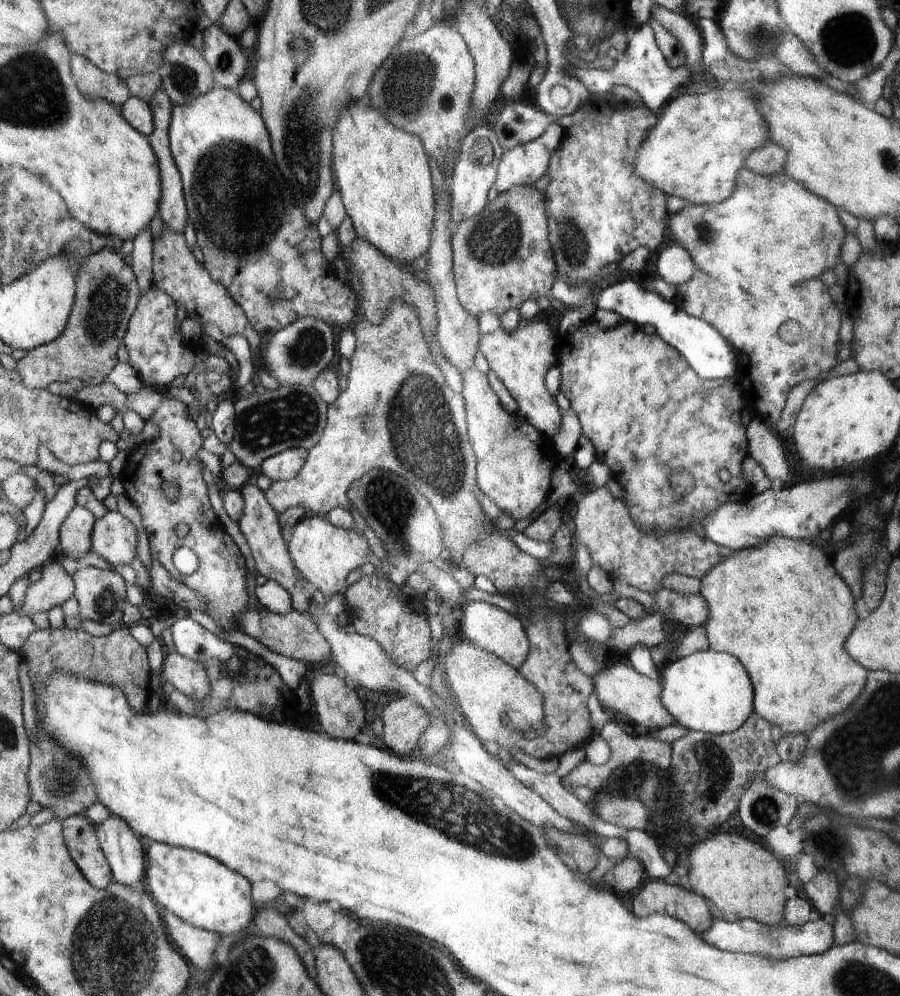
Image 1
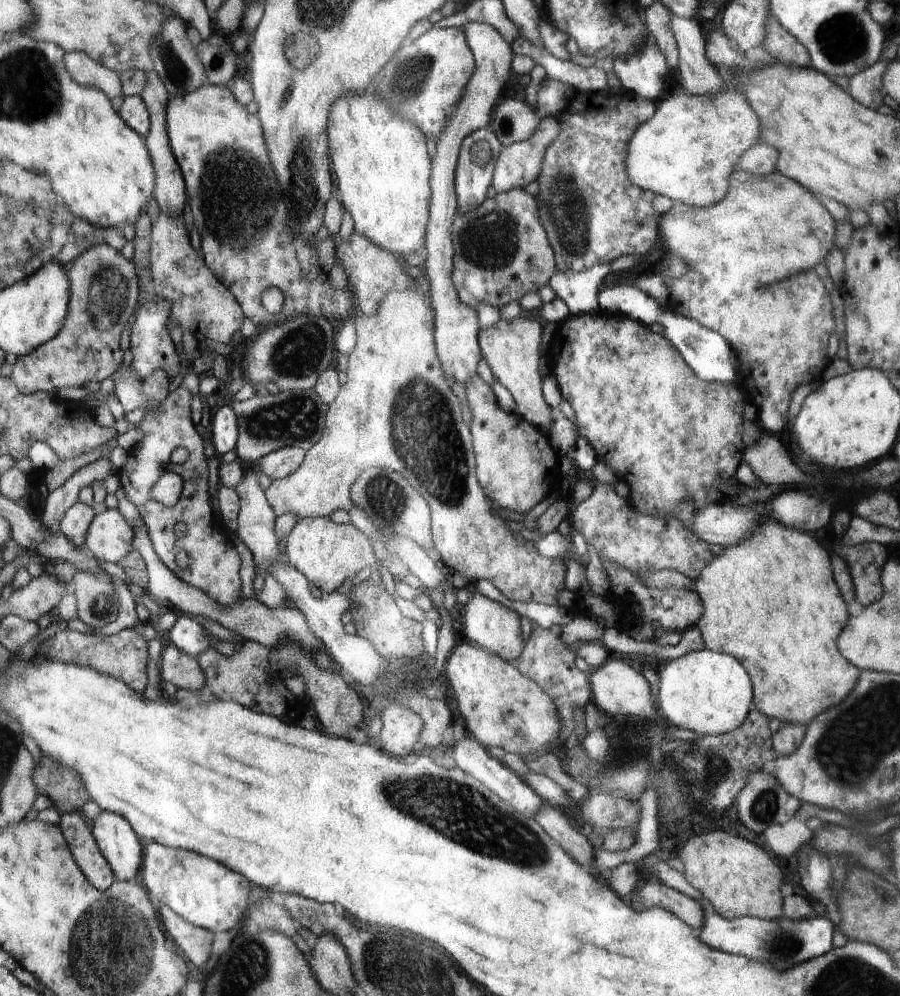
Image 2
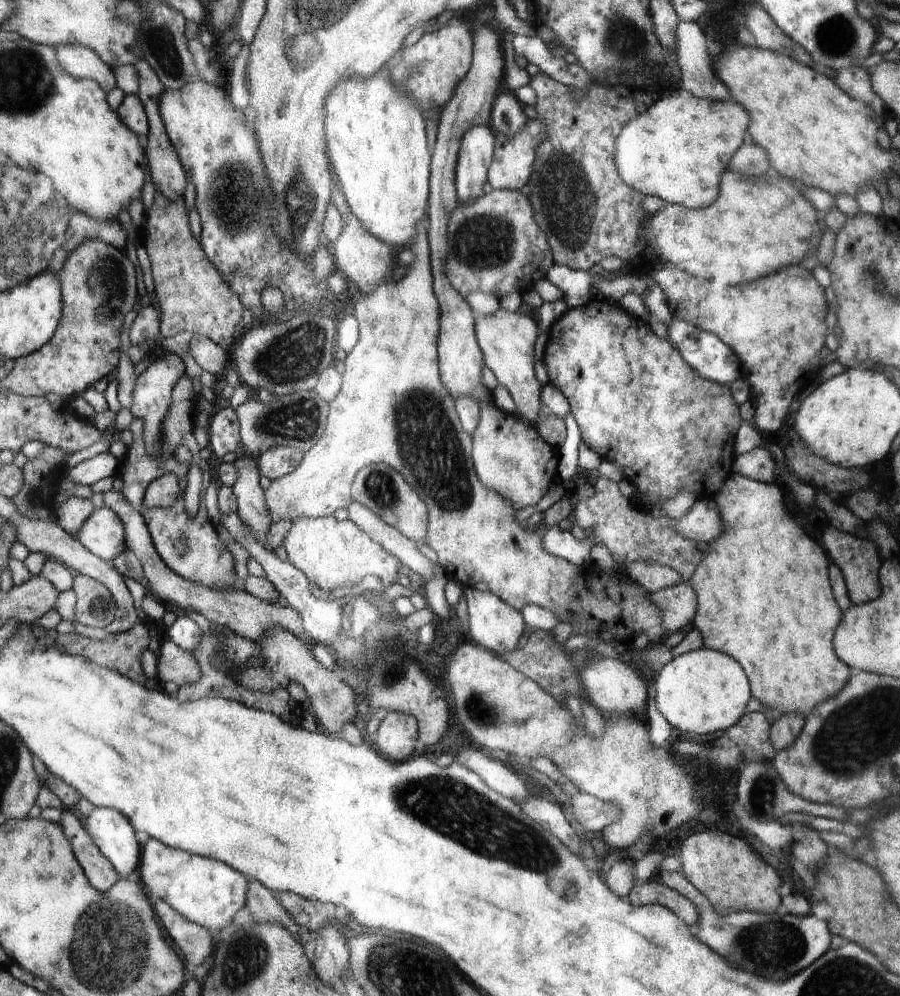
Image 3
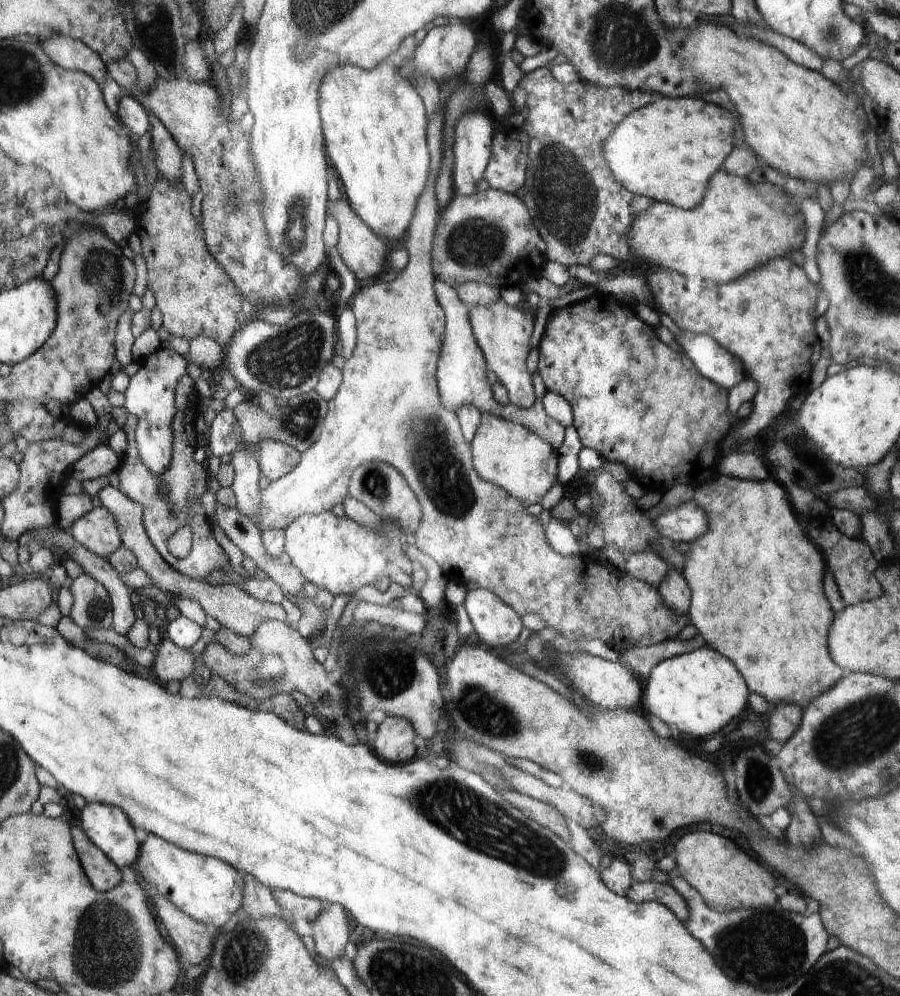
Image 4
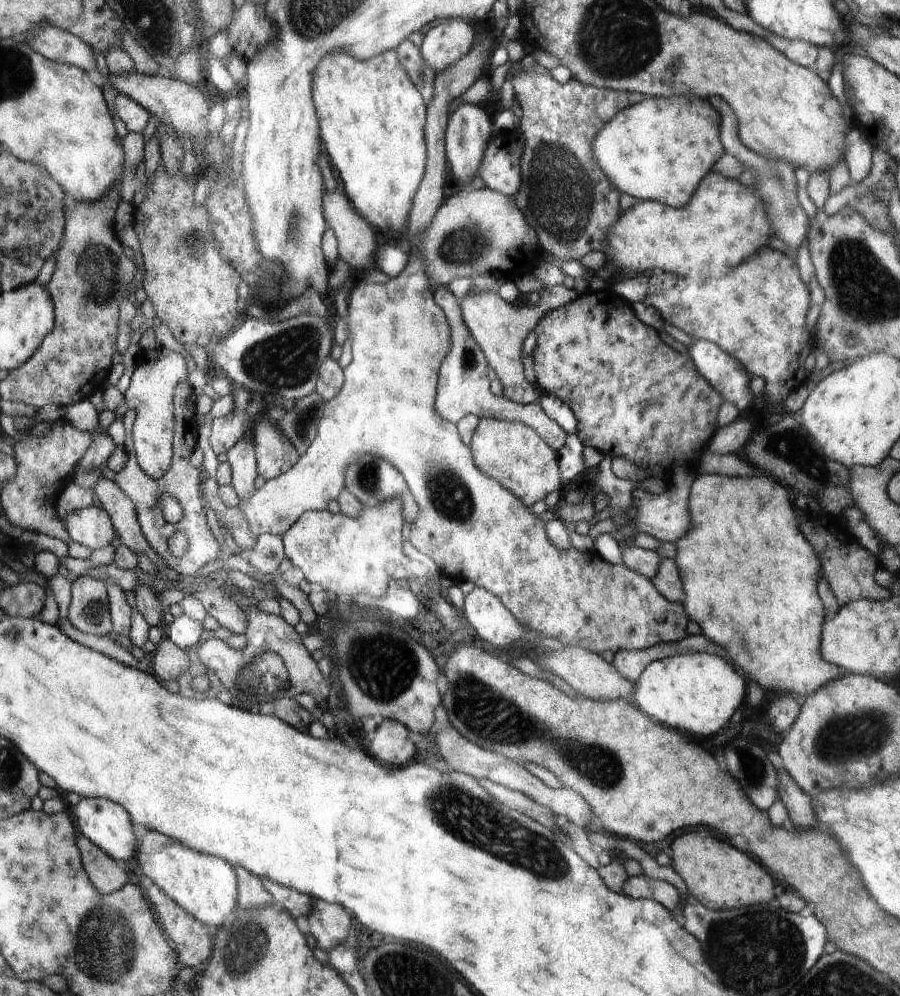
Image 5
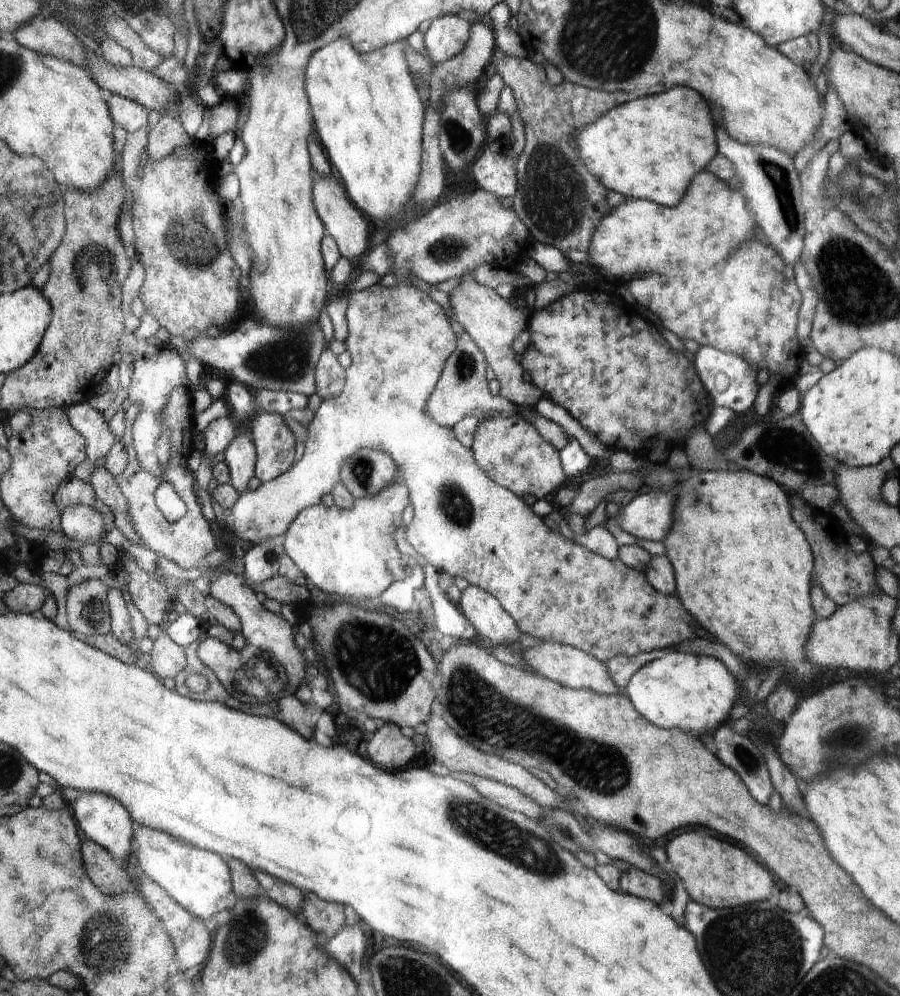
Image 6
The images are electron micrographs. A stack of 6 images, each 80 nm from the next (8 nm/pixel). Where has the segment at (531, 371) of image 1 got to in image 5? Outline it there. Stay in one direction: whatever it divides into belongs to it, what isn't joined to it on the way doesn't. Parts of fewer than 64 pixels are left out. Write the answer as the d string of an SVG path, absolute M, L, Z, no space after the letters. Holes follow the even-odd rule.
M563 284L544 288L540 295L541 301L537 305L522 306L522 308L516 308L499 294L492 292L476 293L459 300L463 322L482 352L486 354L487 363L494 369L497 379L502 383L503 396L521 405L533 403L539 398L533 385L524 375L522 365L524 340L548 311L560 308L580 296L576 289L568 289Z

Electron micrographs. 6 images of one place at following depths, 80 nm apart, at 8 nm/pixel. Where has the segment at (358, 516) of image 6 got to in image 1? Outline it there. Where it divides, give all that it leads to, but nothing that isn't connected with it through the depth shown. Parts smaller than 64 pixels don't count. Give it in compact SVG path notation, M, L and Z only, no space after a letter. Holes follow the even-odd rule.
M318 515L305 516L293 526L291 533L288 545L294 566L309 582L311 588L320 590L326 599L344 592L348 574L368 563L367 556L371 550L364 536L350 529L332 525L327 517L324 520Z

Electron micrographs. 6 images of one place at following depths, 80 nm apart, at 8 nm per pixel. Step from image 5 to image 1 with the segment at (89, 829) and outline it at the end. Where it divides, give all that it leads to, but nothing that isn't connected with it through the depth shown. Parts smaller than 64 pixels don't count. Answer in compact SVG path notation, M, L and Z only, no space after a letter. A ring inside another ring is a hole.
M116 815L111 816L102 824L96 825L96 832L100 848L108 861L113 880L123 885L145 890L145 886L140 884L142 878L144 878L144 872L147 872L147 868L144 868L144 850L142 850L142 844L138 842L138 838L134 836L134 832L130 830L128 822L124 822Z

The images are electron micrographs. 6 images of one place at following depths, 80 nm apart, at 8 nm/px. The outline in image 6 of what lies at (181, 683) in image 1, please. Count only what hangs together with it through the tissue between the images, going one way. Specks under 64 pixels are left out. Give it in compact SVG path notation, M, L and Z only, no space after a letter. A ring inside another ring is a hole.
M166 632L153 642L152 650L140 664L148 667L161 681L166 677L175 677L185 670L188 656L185 649L173 641Z

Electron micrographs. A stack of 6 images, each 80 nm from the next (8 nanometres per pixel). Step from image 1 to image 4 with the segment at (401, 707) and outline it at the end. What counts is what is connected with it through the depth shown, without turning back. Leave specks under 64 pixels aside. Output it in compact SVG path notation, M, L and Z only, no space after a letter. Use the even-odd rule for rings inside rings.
M388 715L375 732L375 754L388 763L405 763L415 754L416 735L409 720Z

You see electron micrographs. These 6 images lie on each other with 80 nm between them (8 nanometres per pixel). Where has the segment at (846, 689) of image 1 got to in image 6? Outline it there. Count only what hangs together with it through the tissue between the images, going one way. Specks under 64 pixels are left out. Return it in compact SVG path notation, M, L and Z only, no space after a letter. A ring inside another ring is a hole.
M744 470L696 472L682 484L675 508L676 524L663 544L675 572L676 595L702 628L714 634L742 660L756 664L754 668L762 673L763 680L769 670L782 666L796 683L810 682L822 676L822 667L811 663L805 653L813 631L810 582L814 580L816 560L804 534L790 516L789 492L782 488L771 478ZM734 542L742 558L754 560L734 560Z

